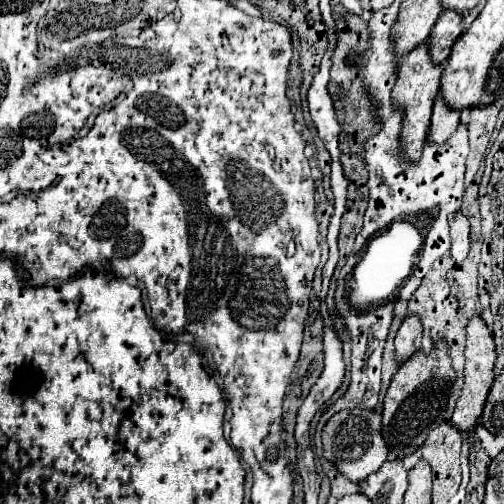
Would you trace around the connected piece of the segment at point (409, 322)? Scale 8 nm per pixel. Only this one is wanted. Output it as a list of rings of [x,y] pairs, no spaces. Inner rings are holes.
[[[417,315],[405,317],[395,337],[395,349],[397,349],[399,363],[405,363],[407,357],[413,355],[421,347],[421,335],[423,335],[421,319]]]

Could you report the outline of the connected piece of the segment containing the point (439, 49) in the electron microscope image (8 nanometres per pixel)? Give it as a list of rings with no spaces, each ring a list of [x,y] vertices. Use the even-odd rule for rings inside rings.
[[[447,9],[443,11],[441,19],[433,27],[433,33],[429,35],[429,45],[431,45],[431,59],[433,63],[441,63],[449,57],[453,43],[461,37],[463,27],[461,27],[463,15],[459,11]]]

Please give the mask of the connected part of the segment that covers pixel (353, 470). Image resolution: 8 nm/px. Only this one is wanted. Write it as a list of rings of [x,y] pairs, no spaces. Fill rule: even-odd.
[[[339,411],[331,417],[331,421],[325,425],[323,433],[323,457],[329,459],[343,475],[347,475],[351,481],[363,483],[371,473],[375,473],[387,459],[387,443],[381,435],[381,413],[377,411],[365,411],[351,415],[349,411]]]

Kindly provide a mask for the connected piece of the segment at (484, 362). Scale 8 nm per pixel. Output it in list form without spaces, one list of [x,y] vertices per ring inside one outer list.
[[[471,319],[467,325],[467,349],[465,349],[465,385],[463,385],[463,395],[457,401],[455,413],[453,413],[453,429],[461,433],[473,433],[475,427],[479,425],[479,417],[483,413],[485,399],[489,395],[491,383],[493,383],[493,365],[495,365],[495,343],[493,335],[487,329],[483,319]]]

